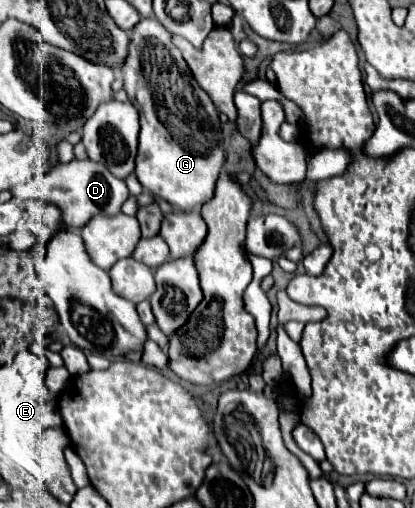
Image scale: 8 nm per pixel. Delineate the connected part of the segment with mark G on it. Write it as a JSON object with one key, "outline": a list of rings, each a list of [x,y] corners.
{"outline":[[[140,20],[136,28],[130,32],[128,56],[120,66],[124,78],[124,90],[128,100],[140,112],[140,144],[136,156],[136,176],[144,190],[154,196],[160,196],[170,202],[174,210],[190,212],[198,210],[204,202],[208,202],[214,194],[214,184],[218,180],[220,168],[224,164],[224,144],[222,144],[222,128],[218,110],[214,108],[208,94],[196,84],[186,66],[180,50],[170,42],[170,32],[160,28],[158,20]]]}

